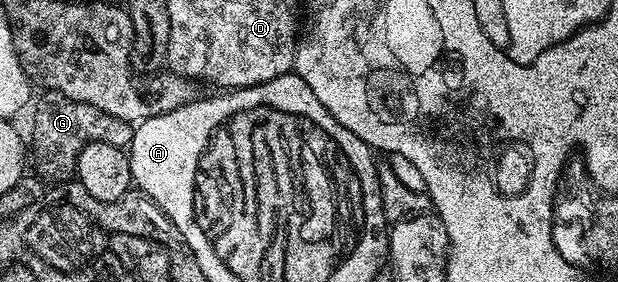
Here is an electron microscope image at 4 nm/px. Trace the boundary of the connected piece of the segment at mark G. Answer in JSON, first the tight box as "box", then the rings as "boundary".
{"box":[31,91,134,181],"boundary":[[[46,91],[44,95],[33,112],[31,156],[32,159],[33,156],[37,159],[36,171],[46,181],[68,181],[77,171],[77,158],[83,146],[91,142],[107,142],[116,148],[128,149],[129,143],[133,141],[134,125],[123,118],[115,118],[96,106],[87,106],[87,102],[75,102],[75,98],[67,98],[58,92]]]}

